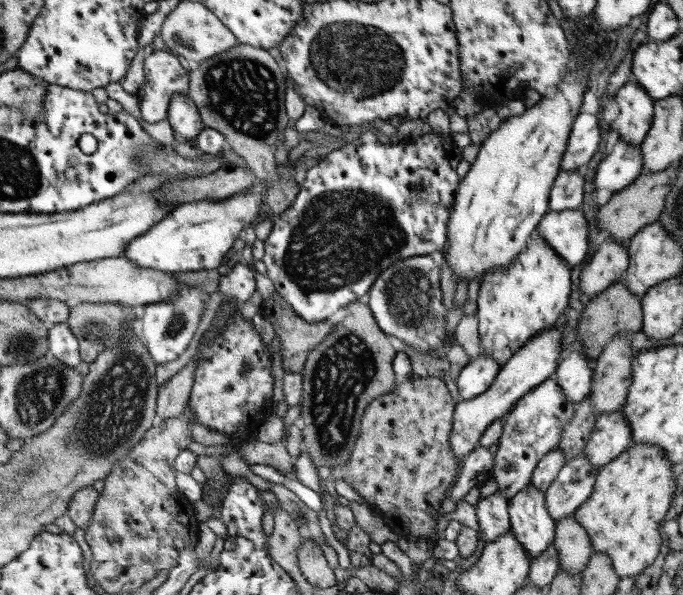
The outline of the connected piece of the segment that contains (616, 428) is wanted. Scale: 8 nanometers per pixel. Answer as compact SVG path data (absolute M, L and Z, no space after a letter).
M621 409L615 412L604 412L595 419L593 430L589 433L589 438L585 441L585 446L581 454L587 459L589 464L601 468L617 455L620 455L631 445L630 430L628 422L622 417Z

